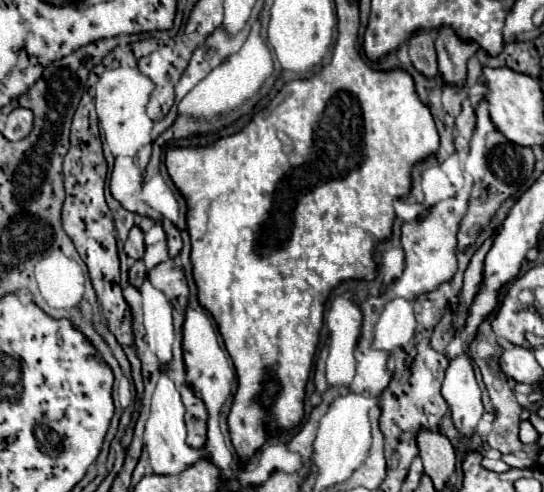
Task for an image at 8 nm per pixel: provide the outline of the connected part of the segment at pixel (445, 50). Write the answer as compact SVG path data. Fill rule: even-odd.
M440 28L436 38L438 52L438 72L446 84L464 86L466 84L466 62L478 52L478 44L464 44L450 28Z

